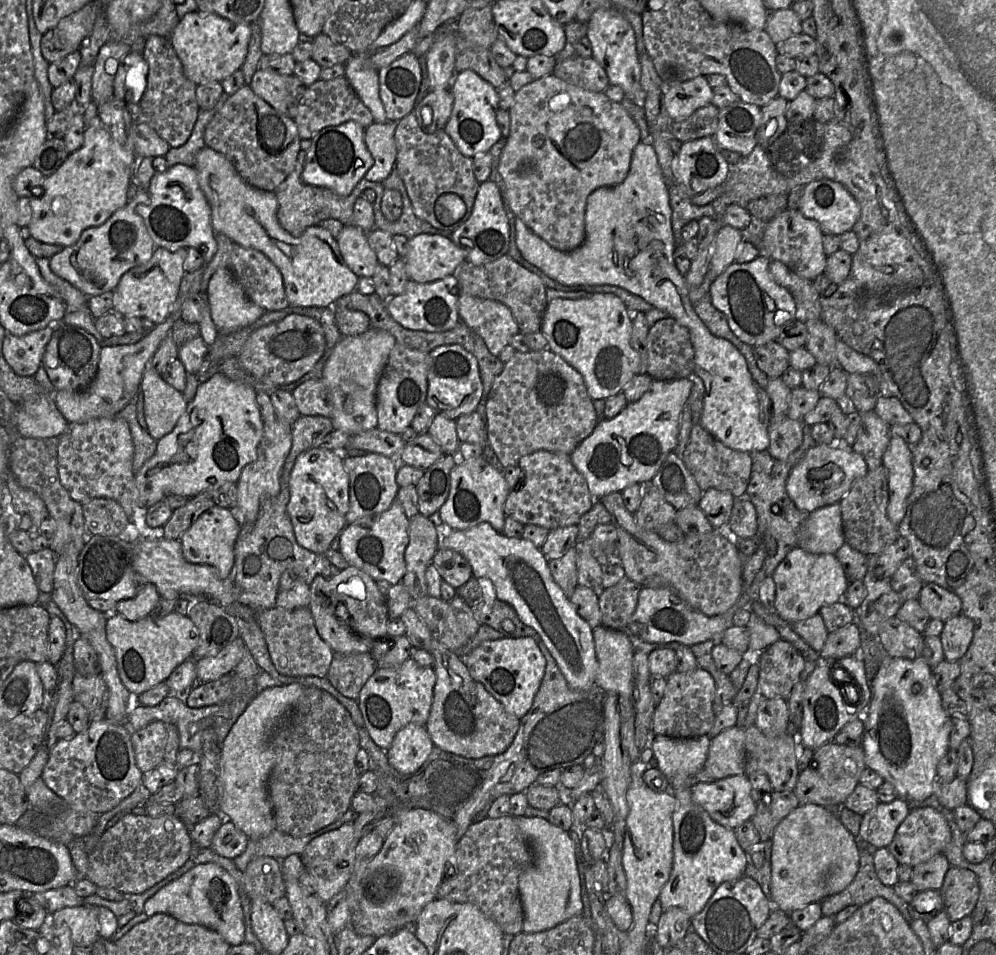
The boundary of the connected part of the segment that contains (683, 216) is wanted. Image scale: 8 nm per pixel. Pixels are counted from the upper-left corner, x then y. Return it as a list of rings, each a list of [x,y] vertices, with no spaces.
[[[669,184],[670,207],[672,209],[672,232],[676,245],[682,243],[682,228],[691,220],[699,220],[704,216],[716,218],[713,205],[697,206],[691,201],[679,184]]]

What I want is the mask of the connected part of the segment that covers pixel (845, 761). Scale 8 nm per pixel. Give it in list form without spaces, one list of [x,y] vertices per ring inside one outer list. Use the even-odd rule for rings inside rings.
[[[830,742],[815,750],[808,767],[800,771],[794,793],[800,805],[816,804],[826,808],[840,809],[860,783],[861,773],[866,768],[862,745],[846,746]]]

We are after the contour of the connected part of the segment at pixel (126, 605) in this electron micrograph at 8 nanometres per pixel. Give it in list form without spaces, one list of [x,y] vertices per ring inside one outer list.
[[[152,583],[140,584],[134,597],[120,600],[116,611],[130,621],[137,621],[150,615],[156,608],[161,596]]]

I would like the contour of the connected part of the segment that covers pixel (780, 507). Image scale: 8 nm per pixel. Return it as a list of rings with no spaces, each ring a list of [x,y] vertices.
[[[804,425],[803,440],[800,447],[785,460],[774,459],[768,449],[750,453],[752,471],[746,494],[757,513],[758,532],[756,535],[761,537],[763,532],[769,532],[775,538],[776,543],[778,543],[778,549],[781,549],[781,561],[793,548],[798,546],[798,531],[806,515],[809,514],[798,510],[787,493],[786,483],[792,468],[804,457],[810,448],[817,444],[812,437],[811,428],[810,425]]]

